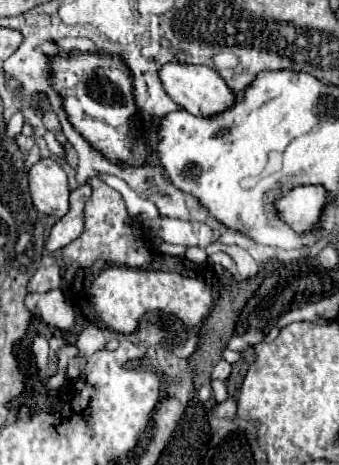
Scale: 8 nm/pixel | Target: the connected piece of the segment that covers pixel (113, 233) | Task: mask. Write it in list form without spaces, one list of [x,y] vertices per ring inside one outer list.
[[[96,177],[90,179],[90,185],[94,193],[86,203],[86,211],[84,211],[84,219],[86,219],[84,233],[64,247],[64,261],[78,263],[84,269],[90,269],[98,259],[104,259],[116,265],[126,265],[126,267],[146,267],[152,261],[150,243],[144,231],[140,229],[140,225],[136,225],[128,217],[122,195]]]

